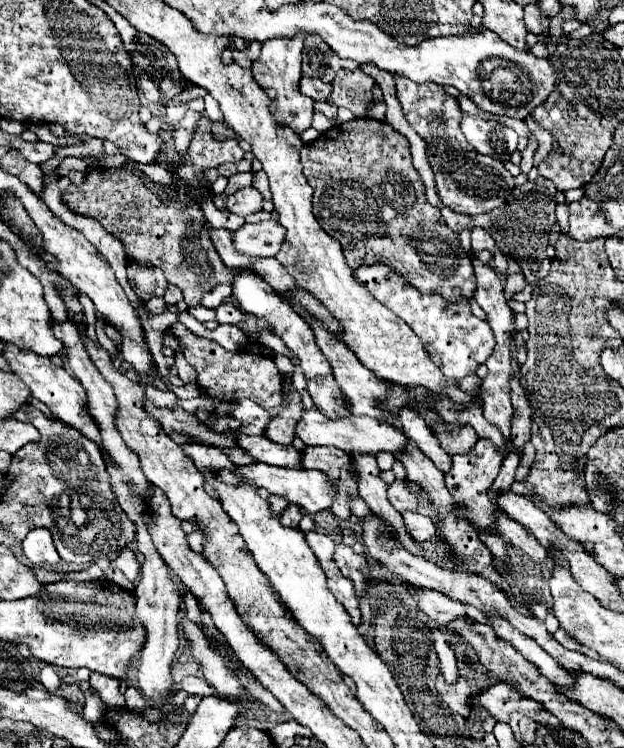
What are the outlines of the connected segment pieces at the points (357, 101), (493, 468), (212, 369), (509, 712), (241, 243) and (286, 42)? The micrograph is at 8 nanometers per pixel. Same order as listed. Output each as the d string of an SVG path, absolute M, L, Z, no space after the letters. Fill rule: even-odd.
M341 69L333 83L337 85L337 93L333 87L333 93L329 97L329 103L335 103L337 107L347 107L353 111L355 117L365 115L365 107L371 101L371 91L377 85L373 77L365 75L361 69Z
M481 437L477 441L473 453L453 457L453 467L449 469L449 473L445 473L447 489L451 491L453 499L459 505L465 505L469 511L473 511L473 525L477 529L487 529L489 521L493 521L493 511L489 509L489 499L485 497L485 493L487 493L489 485L495 481L495 477L499 475L503 459L505 459L505 451L499 451L491 439Z
M177 322L171 326L175 337L183 343L183 353L189 365L197 371L197 383L201 389L219 401L239 401L239 399L251 399L263 409L277 409L283 403L283 377L275 365L275 361L267 355L257 353L245 353L245 351L225 351L219 343L213 339L205 339L195 335L185 326Z
M507 683L491 685L491 687L483 689L481 693L473 695L471 697L471 711L479 709L479 707L489 711L489 715L495 717L497 721L509 723L511 729L517 729L517 721L523 715L531 717L533 721L543 723L543 725L559 725L561 727L559 719L555 715L551 715L549 711L545 711L541 707L541 703L537 703L531 697L523 697Z
M277 221L263 223L245 223L235 231L233 243L239 253L249 257L275 257L283 245L285 229Z
M297 33L291 39L275 37L275 39L265 41L261 55L253 61L253 67L251 67L255 81L261 83L261 87L273 101L273 113L277 113L277 121L287 123L297 135L311 127L311 113L313 113L313 99L309 99L307 95L299 91L299 81L303 75L301 73L303 39L305 39L305 33Z

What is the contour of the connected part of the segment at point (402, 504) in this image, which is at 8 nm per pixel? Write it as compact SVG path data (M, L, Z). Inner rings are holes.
M395 479L395 483L391 483L391 487L389 487L389 501L393 501L393 507L399 513L405 513L405 511L415 513L419 509L417 497L413 497L411 493L405 493L405 489L401 489L399 479Z

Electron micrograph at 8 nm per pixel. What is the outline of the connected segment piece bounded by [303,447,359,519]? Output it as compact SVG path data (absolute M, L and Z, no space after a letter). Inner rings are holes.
M307 447L305 469L319 469L327 473L329 481L337 485L341 497L331 505L331 511L339 519L351 517L351 501L359 495L357 473L353 469L353 457L335 447Z

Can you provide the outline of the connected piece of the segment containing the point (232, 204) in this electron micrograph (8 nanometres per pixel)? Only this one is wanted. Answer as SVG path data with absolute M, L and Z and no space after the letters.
M255 187L239 189L237 193L229 195L227 209L239 217L247 217L247 215L263 209L263 195Z

